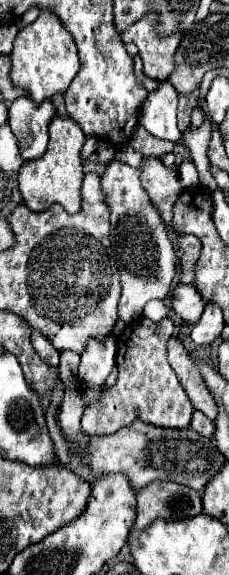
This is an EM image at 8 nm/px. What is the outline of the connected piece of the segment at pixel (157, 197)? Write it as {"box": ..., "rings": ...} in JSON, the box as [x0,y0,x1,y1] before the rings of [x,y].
{"box":[141,157,183,235],"rings":[[[145,157],[145,163],[141,167],[141,179],[143,179],[143,187],[147,189],[153,205],[157,207],[163,223],[167,225],[167,229],[173,231],[175,235],[179,235],[179,231],[175,231],[175,227],[171,227],[173,225],[171,223],[173,205],[183,191],[181,183],[179,183],[177,169],[165,167],[155,157]]]}

